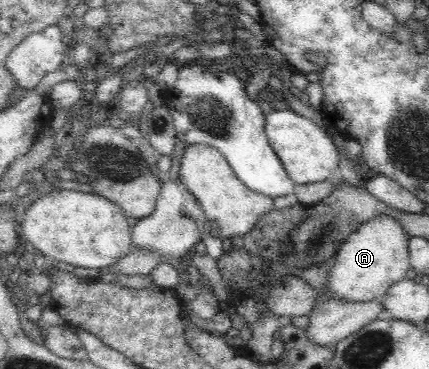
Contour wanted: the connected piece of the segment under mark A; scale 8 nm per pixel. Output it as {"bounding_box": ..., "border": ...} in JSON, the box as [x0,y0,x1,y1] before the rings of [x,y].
{"bounding_box":[323,216,410,302],"border":[[[377,216],[345,238],[337,252],[333,268],[324,283],[323,294],[328,299],[338,298],[344,302],[371,302],[380,300],[387,289],[401,279],[407,278],[410,269],[408,234],[388,216]]]}

